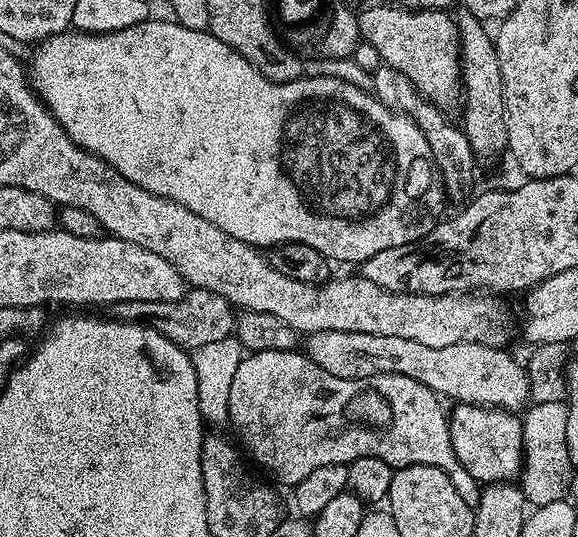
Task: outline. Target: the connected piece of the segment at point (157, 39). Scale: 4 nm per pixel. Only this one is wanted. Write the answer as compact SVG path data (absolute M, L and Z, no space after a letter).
M146 19L137 25L110 33L80 31L56 33L32 50L33 66L31 64L28 66L27 73L31 78L33 92L53 112L54 119L61 124L63 131L67 131L73 142L89 153L94 153L96 157L102 157L112 169L119 171L119 175L143 187L143 191L151 191L155 195L166 197L187 207L187 211L195 211L195 215L203 215L207 223L215 223L215 227L227 231L227 235L254 247L262 247L261 245L278 247L293 242L315 248L333 263L336 261L360 263L371 255L379 255L381 245L391 247L393 241L401 241L401 237L377 237L381 221L365 221L365 225L353 225L349 217L341 217L341 205L333 205L333 201L329 201L329 197L333 197L329 189L337 189L337 149L345 149L349 133L357 129L357 113L377 113L377 117L385 121L390 115L387 107L376 104L374 98L367 95L362 86L345 83L343 79L302 75L293 81L272 81L261 74L250 61L243 59L243 55L227 47L227 43L220 41L215 34L204 29L192 30L191 27L181 25L176 19L153 20Z

